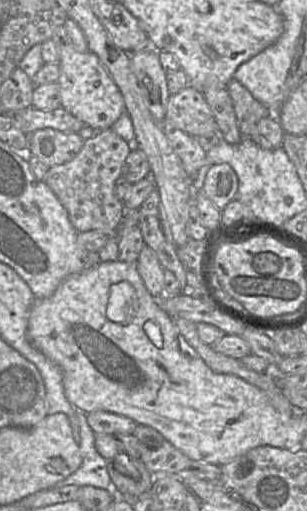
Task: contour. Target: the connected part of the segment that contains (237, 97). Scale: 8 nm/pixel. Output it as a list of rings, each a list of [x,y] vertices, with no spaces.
[[[232,79],[226,88],[229,92],[241,134],[249,137],[257,123],[269,116],[276,115],[279,109],[269,109],[258,100],[237,80]]]

